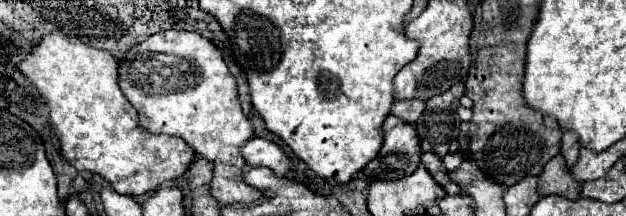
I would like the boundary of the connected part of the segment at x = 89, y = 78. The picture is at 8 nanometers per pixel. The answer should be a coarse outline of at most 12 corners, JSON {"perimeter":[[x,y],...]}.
{"perimeter":[[52,33],[18,71],[62,157],[116,193],[184,175],[194,151],[148,135],[118,59]]}

